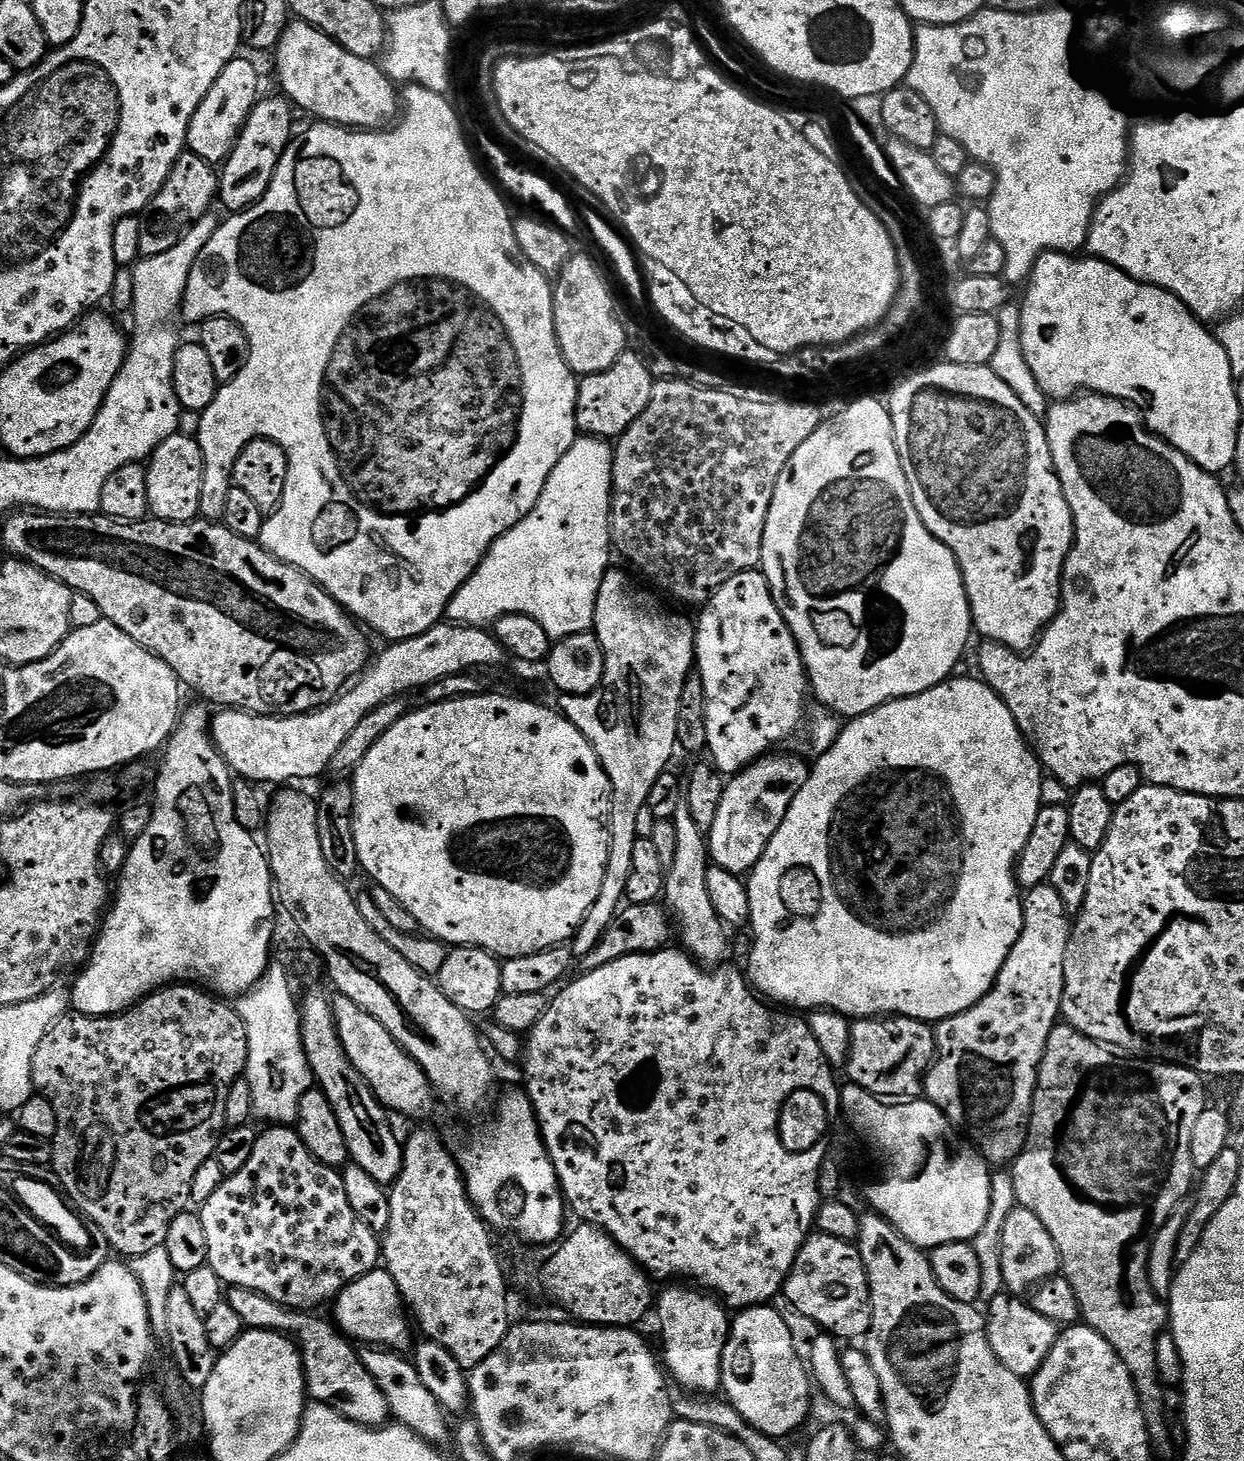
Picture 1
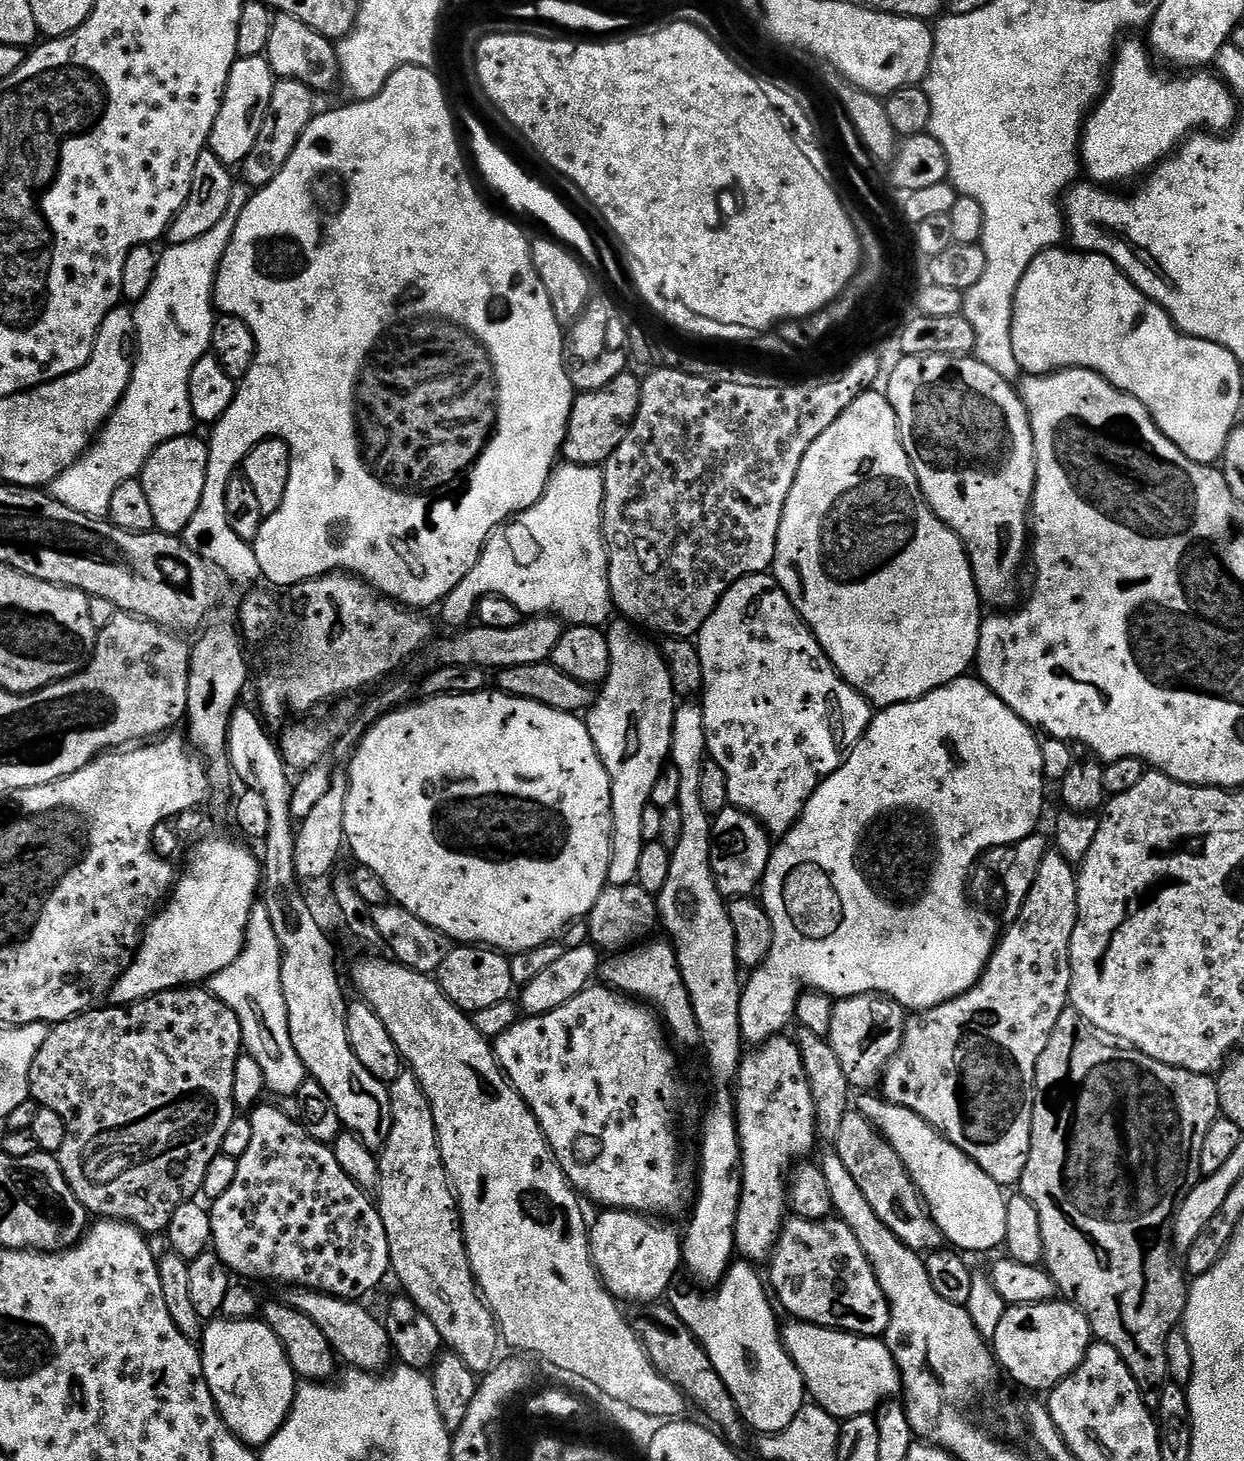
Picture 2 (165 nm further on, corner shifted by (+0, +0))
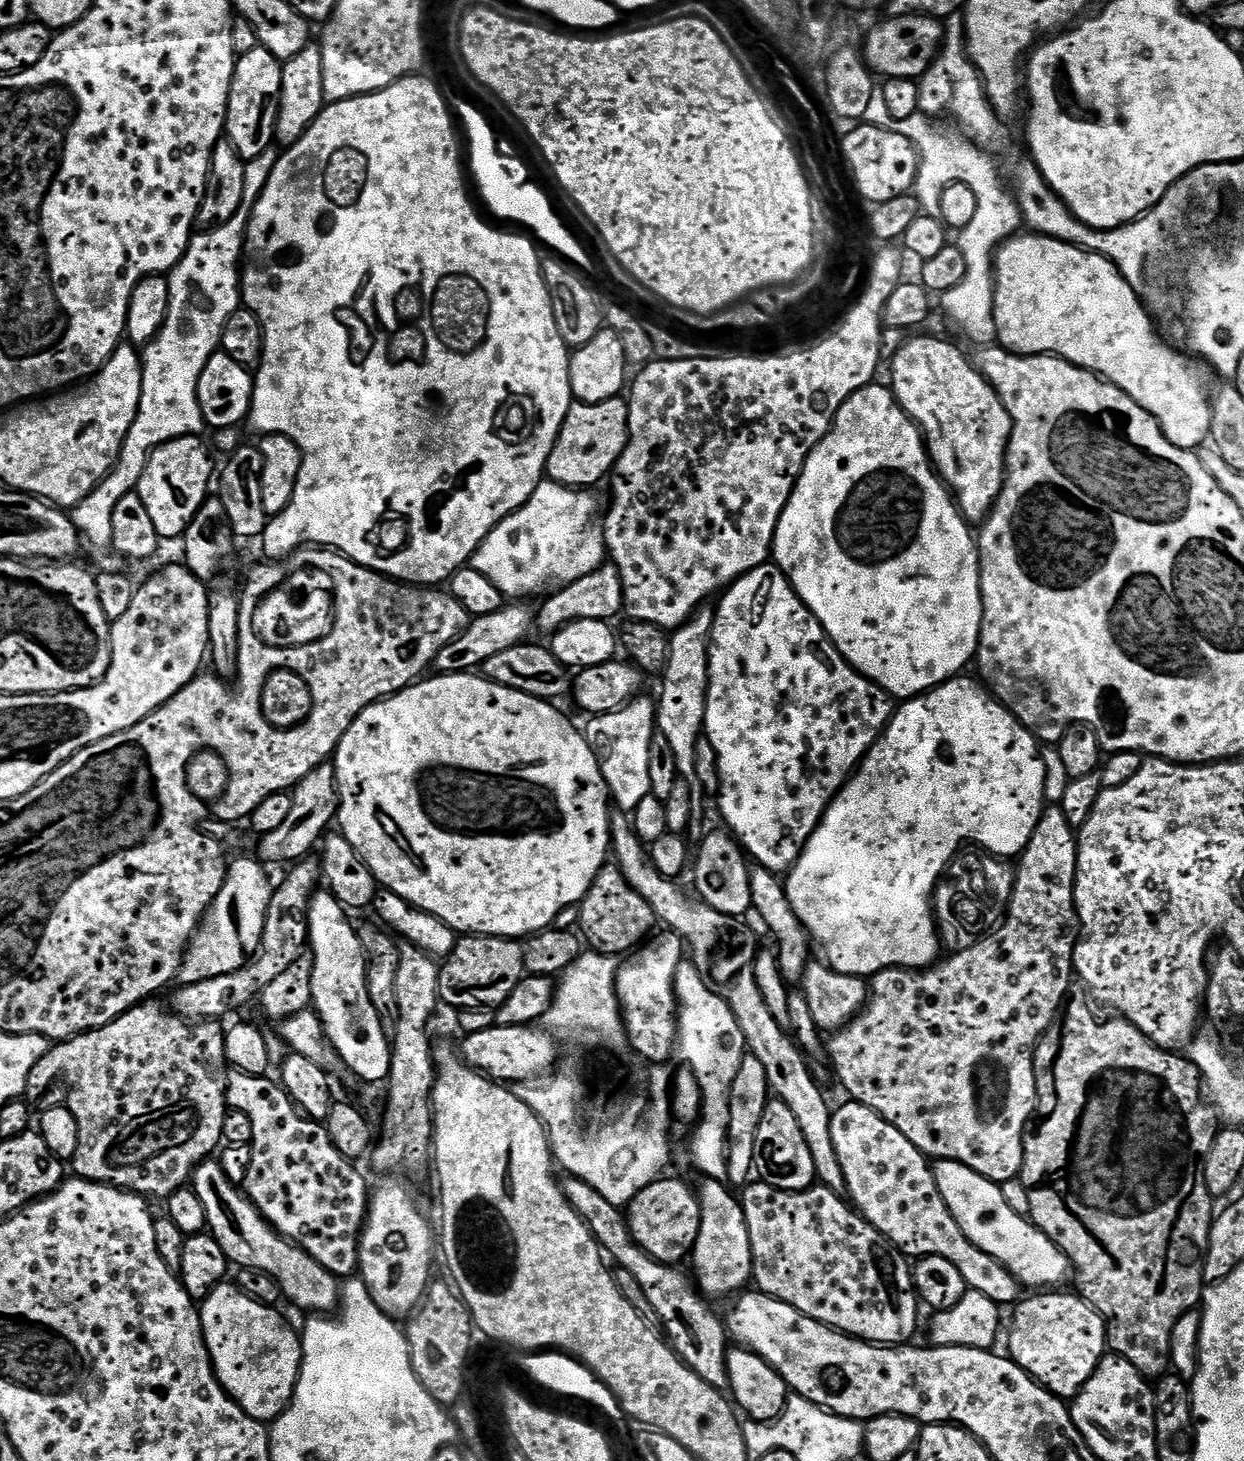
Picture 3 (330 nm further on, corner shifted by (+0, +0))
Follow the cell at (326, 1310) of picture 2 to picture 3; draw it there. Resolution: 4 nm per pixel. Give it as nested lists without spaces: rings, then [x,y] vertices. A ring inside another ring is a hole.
[[[209,1158],[200,1163],[190,1184],[196,1189],[198,1198],[202,1198],[202,1207],[206,1209],[207,1231],[216,1239],[218,1246],[222,1246],[222,1254],[226,1254],[229,1265],[270,1274],[278,1282],[281,1297],[296,1308],[313,1308],[313,1313],[328,1314],[332,1307],[333,1311],[341,1303],[342,1284],[338,1277],[326,1270],[322,1262],[316,1262],[300,1248],[299,1243],[287,1240],[272,1228],[243,1191],[226,1178],[226,1170],[222,1170],[219,1159]]]

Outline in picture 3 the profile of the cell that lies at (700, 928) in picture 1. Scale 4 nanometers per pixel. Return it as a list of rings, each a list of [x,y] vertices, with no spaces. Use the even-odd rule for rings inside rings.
[[[701,606],[686,623],[681,624],[671,633],[668,642],[668,661],[662,673],[664,685],[660,688],[660,700],[658,699],[658,730],[666,734],[670,747],[674,749],[674,759],[678,761],[681,780],[688,783],[694,790],[700,788],[698,770],[694,766],[694,754],[704,730],[704,715],[708,701],[708,646],[712,642],[715,617],[716,613],[711,607]]]

